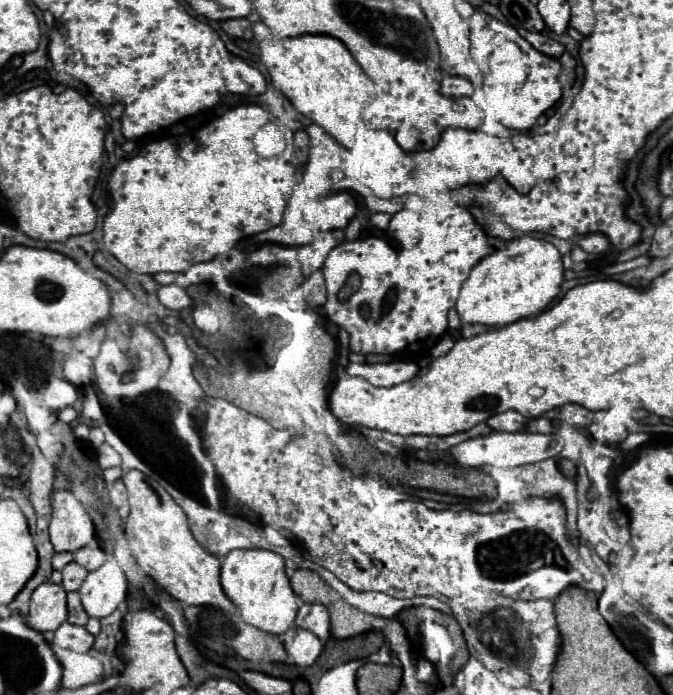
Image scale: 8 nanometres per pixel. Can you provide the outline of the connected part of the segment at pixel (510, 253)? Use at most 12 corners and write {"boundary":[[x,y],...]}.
{"boundary":[[520,236],[480,260],[456,308],[508,326],[560,294],[562,254]]}

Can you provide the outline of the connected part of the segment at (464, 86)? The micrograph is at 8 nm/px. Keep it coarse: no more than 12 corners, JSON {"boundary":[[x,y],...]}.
{"boundary":[[444,76],[442,94],[472,96],[474,84],[462,76]]}

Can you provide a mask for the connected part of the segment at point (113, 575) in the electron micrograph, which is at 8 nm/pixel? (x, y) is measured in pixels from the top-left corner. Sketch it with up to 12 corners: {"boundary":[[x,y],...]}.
{"boundary":[[106,562],[80,586],[88,616],[104,618],[124,602],[128,582]]}

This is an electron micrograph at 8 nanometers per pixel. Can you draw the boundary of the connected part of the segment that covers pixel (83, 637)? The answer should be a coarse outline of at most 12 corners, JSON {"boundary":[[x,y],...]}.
{"boundary":[[62,624],[54,644],[88,652],[94,636],[84,626]]}

